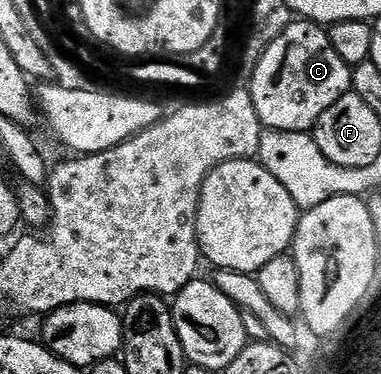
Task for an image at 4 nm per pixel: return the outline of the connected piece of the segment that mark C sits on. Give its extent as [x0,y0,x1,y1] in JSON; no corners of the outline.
[249,20,352,134]

